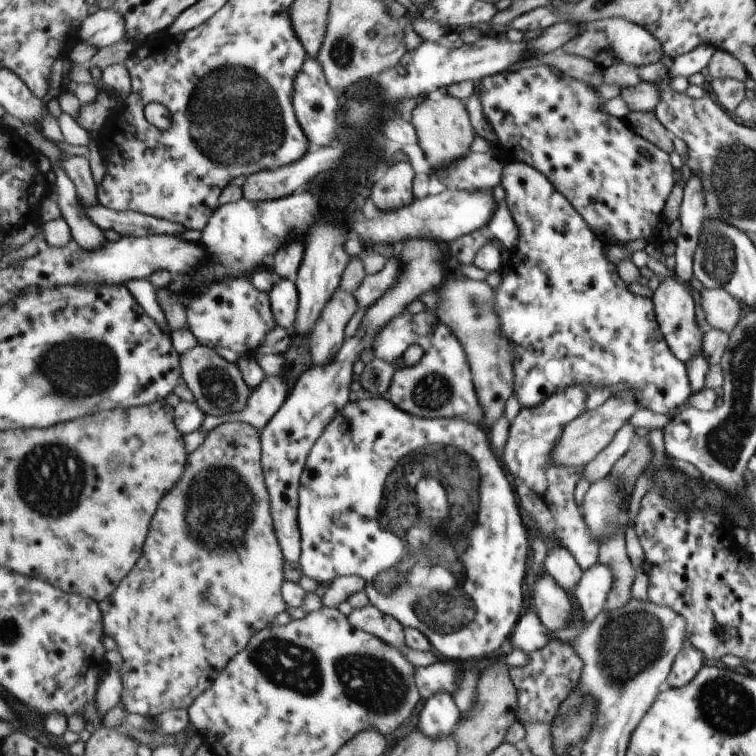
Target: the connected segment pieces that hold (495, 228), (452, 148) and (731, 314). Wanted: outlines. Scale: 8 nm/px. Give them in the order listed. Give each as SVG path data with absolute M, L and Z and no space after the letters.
M506 201L496 204L496 210L486 226L486 231L491 238L499 241L506 249L513 251L518 246L518 228L506 206Z
M450 94L426 96L412 111L412 126L418 136L418 144L424 151L426 162L432 171L445 168L468 154L474 140L474 128L463 100Z
M722 286L713 289L706 289L699 292L702 310L706 314L706 322L713 328L730 334L736 325L740 323L742 307L740 302L730 296Z

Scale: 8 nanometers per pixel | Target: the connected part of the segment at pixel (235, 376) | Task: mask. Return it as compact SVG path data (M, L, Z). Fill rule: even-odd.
M198 344L182 354L181 363L183 378L207 415L226 416L242 412L248 406L253 388L246 382L240 365L230 362L220 351Z

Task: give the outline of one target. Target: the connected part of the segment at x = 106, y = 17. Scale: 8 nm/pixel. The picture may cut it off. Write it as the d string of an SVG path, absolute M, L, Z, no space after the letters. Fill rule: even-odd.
M100 9L84 21L79 30L79 40L96 48L106 48L128 37L126 16L119 10Z

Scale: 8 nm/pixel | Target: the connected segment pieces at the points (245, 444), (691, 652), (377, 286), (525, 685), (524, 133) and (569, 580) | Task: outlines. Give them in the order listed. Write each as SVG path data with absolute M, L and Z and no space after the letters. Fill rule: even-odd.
M235 421L222 423L220 426L216 427L214 430L208 433L206 440L203 445L200 445L190 456L188 463L188 470L186 470L186 474L184 474L184 478L176 485L176 488L172 490L171 493L167 494L167 497L164 498L162 502L160 502L160 510L158 510L158 514L154 517L151 533L148 537L148 540L145 544L144 556L140 558L139 565L130 573L130 576L120 584L120 588L116 590L114 594L110 598L106 598L100 603L101 609L103 610L105 616L105 629L109 636L111 636L116 642L118 647L120 647L120 653L123 655L124 664L122 668L120 668L120 674L122 674L122 678L124 678L125 690L124 690L124 698L123 698L123 707L127 712L131 712L134 714L142 714L142 716L160 716L160 714L164 714L165 712L176 710L176 709L189 709L196 701L199 700L199 696L202 696L206 690L210 690L212 686L214 686L214 682L220 678L220 674L230 666L230 662L240 654L240 652L244 652L251 645L252 638L256 636L259 632L266 630L268 627L272 627L272 624L276 622L276 618L282 614L282 612L286 612L288 610L289 604L286 602L283 593L283 584L284 580L284 564L286 564L286 557L283 551L283 546L281 545L279 534L276 532L275 527L275 514L272 510L272 497L270 494L270 488L268 488L266 473L264 464L262 464L262 440L260 440L260 432L258 432L258 428L256 428L253 424L244 422L244 421Z
M686 643L672 662L665 687L682 688L686 686L704 666L702 655L699 650Z
M389 258L380 272L368 274L360 282L360 286L352 292L358 309L367 309L372 306L396 280L400 278L400 260L398 258Z
M551 640L540 648L528 653L526 666L511 667L512 684L519 694L519 717L522 724L526 722L543 722L551 724L558 715L564 701L571 696L572 690L579 685L583 674L584 660L568 642Z
M536 64L536 66L524 66L520 70L510 70L483 78L480 81L478 90L480 90L478 96L480 96L480 102L482 102L482 110L492 127L492 132L496 134L499 156L503 160L520 161L528 163L528 166L536 167L536 170L545 174L546 178L555 185L555 189L560 194L563 194L564 198L568 199L568 202L572 203L572 206L583 215L583 218L587 219L588 226L591 226L592 230L596 231L596 234L605 236L606 240L610 238L612 241L627 243L632 240L643 239L648 243L654 242L654 236L656 236L654 234L654 228L660 222L664 204L666 204L666 200L670 196L670 190L674 188L674 170L670 166L668 153L660 150L656 144L652 144L646 138L636 136L636 132L632 128L628 128L622 120L618 120L618 117L605 112L601 108L603 100L598 96L599 93L592 86L588 86L584 81L570 77L569 74L560 73L556 68L552 68L552 66ZM642 152L650 152L652 154L652 160L648 160Z
M558 545L543 560L542 566L548 575L556 580L556 584L568 593L573 593L578 588L578 582L582 578L583 570L578 566L574 557L562 546Z

